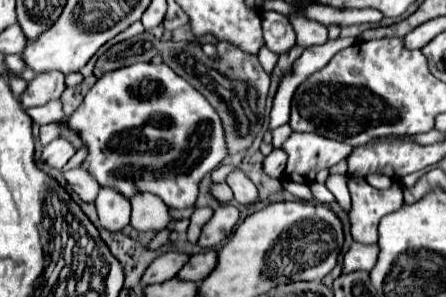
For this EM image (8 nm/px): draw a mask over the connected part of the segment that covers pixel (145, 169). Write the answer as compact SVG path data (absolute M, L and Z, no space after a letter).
M135 63L105 73L91 87L83 103L63 121L77 131L87 145L89 155L81 167L89 171L101 187L111 187L127 199L135 193L149 191L159 195L171 209L193 207L199 195L199 181L227 157L219 115L207 99L195 91L195 87L191 87L165 63Z

